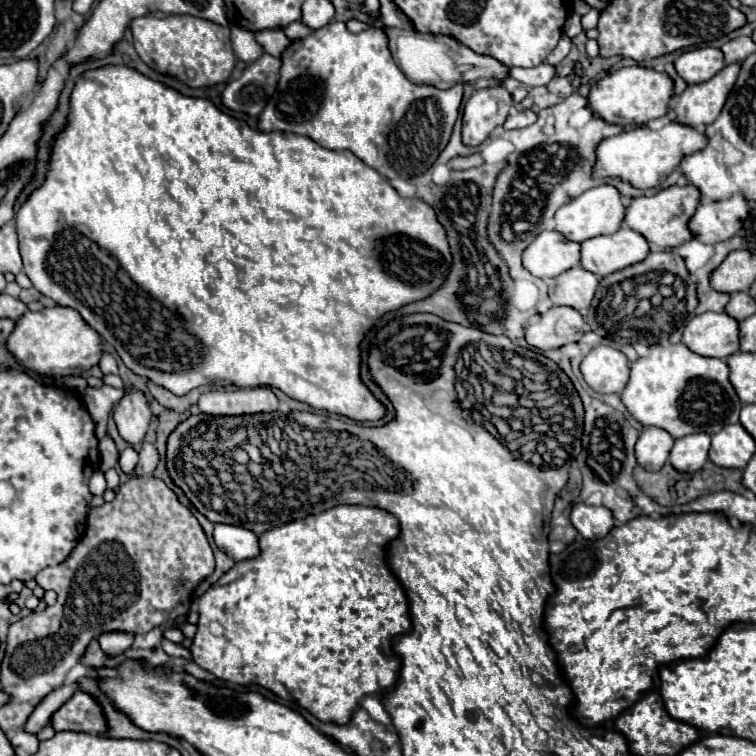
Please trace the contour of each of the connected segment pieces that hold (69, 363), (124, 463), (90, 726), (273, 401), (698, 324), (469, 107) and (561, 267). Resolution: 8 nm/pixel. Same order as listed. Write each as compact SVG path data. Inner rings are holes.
M53 307L43 311L27 311L17 319L15 329L5 341L7 351L15 361L35 375L47 375L53 379L67 375L81 375L99 363L101 357L101 337L81 319L75 309Z
M127 447L127 449L119 455L119 465L121 465L121 469L123 469L125 475L135 475L137 461L139 461L139 457L137 457L137 453L135 453L133 447Z
M81 689L53 715L51 727L55 731L83 731L97 735L109 729L99 701Z
M253 387L205 393L197 407L205 415L255 415L277 411L279 401L267 387Z
M701 313L695 315L683 333L683 343L703 355L703 357L717 357L727 359L729 355L739 351L739 321L731 315L723 313Z
M503 85L475 91L463 109L463 145L479 147L495 127L503 125L511 105L513 99Z
M543 231L523 253L525 269L541 279L551 279L579 267L579 261L581 245L557 235L557 231Z

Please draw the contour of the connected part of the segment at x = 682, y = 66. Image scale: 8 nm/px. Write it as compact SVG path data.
M701 47L685 51L677 57L675 69L677 73L689 83L703 83L709 81L715 73L719 73L725 67L723 51L717 47Z

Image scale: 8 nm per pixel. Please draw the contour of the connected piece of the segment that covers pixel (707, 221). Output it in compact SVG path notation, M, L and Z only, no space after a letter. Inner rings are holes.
M733 195L725 201L703 199L691 217L689 227L695 239L715 245L737 235L745 215L749 215L749 205L743 195Z

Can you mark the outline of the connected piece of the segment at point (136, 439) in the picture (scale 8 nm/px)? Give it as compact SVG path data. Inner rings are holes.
M127 391L127 395L119 401L117 409L113 411L113 419L117 423L119 435L131 443L143 443L147 429L149 429L149 421L151 421L151 409L143 397L143 393L139 391Z

